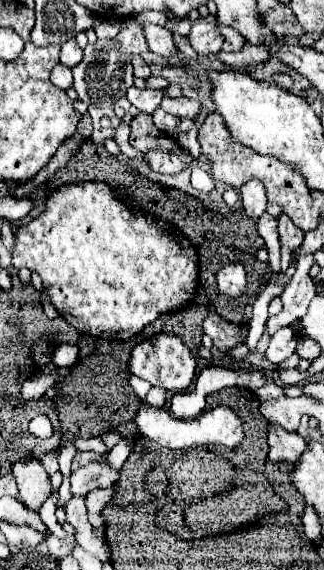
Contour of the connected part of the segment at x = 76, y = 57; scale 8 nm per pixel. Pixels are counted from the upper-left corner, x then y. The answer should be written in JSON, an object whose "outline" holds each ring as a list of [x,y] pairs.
{"outline":[[[68,39],[64,45],[62,45],[62,51],[60,51],[60,65],[66,65],[66,67],[74,67],[82,61],[84,53],[82,49],[76,45],[74,39]]]}

